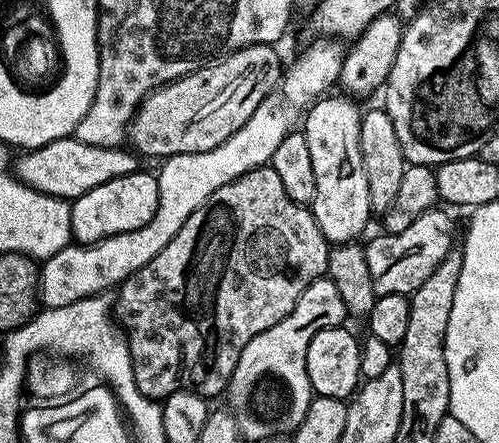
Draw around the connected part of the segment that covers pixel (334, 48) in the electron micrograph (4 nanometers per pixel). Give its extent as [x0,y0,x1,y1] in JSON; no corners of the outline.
[37,41,345,308]

